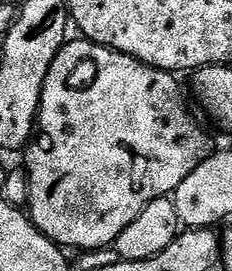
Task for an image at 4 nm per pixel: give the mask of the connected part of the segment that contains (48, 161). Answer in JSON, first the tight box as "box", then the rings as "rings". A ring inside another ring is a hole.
{"box":[24,41,216,252],"rings":[[[67,41],[60,52],[56,52],[52,68],[48,68],[37,116],[40,133],[25,151],[24,169],[30,177],[28,217],[34,227],[57,246],[83,252],[113,247],[120,232],[124,232],[152,200],[173,195],[174,190],[215,153],[216,145],[209,132],[194,119],[174,79],[177,77],[171,71],[157,70],[107,46],[77,41]],[[82,63],[94,63],[98,75],[90,87],[73,90],[66,81],[72,70]]]}

